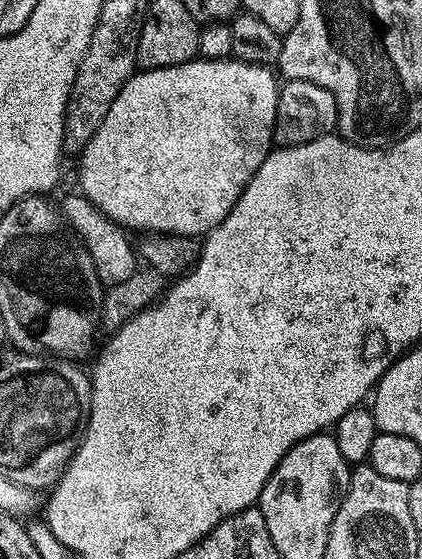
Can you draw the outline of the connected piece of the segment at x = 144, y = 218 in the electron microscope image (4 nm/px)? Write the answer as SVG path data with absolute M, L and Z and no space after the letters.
M196 59L186 61L173 67L161 67L160 69L145 69L136 72L121 87L117 99L113 99L113 107L109 107L109 115L97 127L93 139L83 146L83 166L79 169L79 185L82 196L88 197L93 204L99 208L109 219L123 226L124 230L143 229L139 231L150 231L153 233L182 233L185 237L198 238L206 235L219 226L233 211L237 199L245 191L249 179L257 175L261 163L265 163L267 154L273 148L275 135L275 120L277 119L277 101L279 99L280 82L275 82L276 74L265 65L250 65L247 61L228 59L226 61L204 61Z

